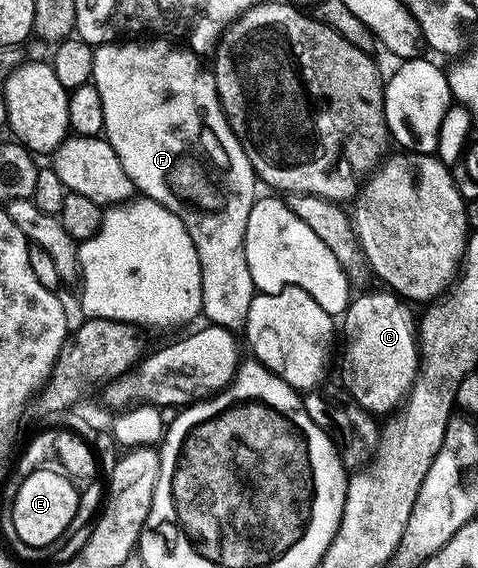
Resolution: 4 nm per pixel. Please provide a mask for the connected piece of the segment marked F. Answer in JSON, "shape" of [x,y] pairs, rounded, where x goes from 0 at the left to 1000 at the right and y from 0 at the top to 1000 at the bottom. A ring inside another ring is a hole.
{"shape":[[[245,72],[207,77],[197,88],[192,144],[213,171],[215,243],[247,269],[255,298],[276,313],[278,331],[303,352],[337,357],[389,396],[410,433],[423,481],[425,560],[437,570],[487,586],[513,574],[531,518],[523,467],[515,467],[510,412],[523,368],[540,349],[540,310],[523,290],[498,241],[477,218],[460,183],[452,137],[423,113],[421,99],[400,86],[360,90],[351,72]]]}

